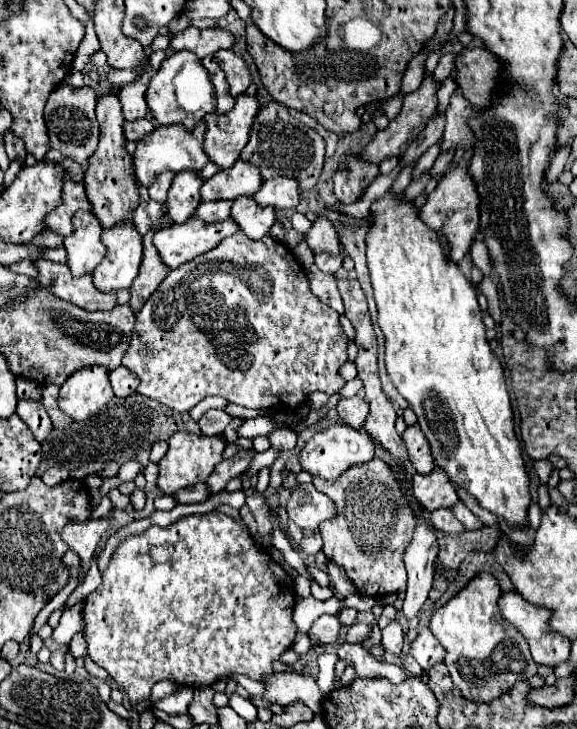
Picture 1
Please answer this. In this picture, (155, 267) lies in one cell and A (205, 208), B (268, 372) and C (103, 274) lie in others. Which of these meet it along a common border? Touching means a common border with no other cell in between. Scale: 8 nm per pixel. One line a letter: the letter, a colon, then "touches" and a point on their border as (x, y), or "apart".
A: apart
B: touches (154, 291)
C: touches (140, 263)

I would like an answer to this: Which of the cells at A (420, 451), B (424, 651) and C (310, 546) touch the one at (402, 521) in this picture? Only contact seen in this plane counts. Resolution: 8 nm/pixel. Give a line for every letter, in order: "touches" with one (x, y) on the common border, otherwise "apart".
A: apart
B: apart
C: touches (321, 537)

